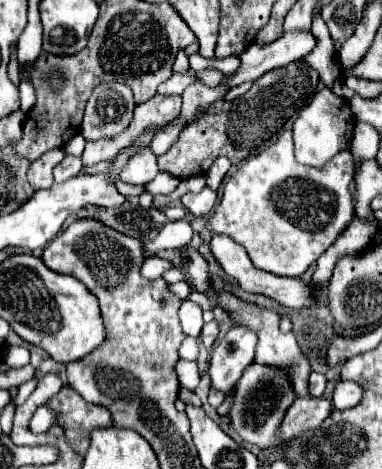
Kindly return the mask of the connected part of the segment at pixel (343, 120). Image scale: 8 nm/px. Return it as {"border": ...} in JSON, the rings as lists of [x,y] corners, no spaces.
{"border":[[[323,88],[315,98],[301,110],[299,118],[293,124],[293,142],[295,142],[295,160],[313,168],[325,166],[339,150],[351,150],[355,118],[349,110],[349,102],[337,96],[333,90]]]}

